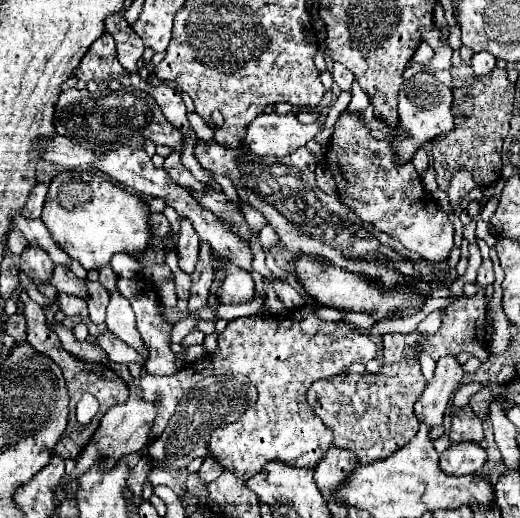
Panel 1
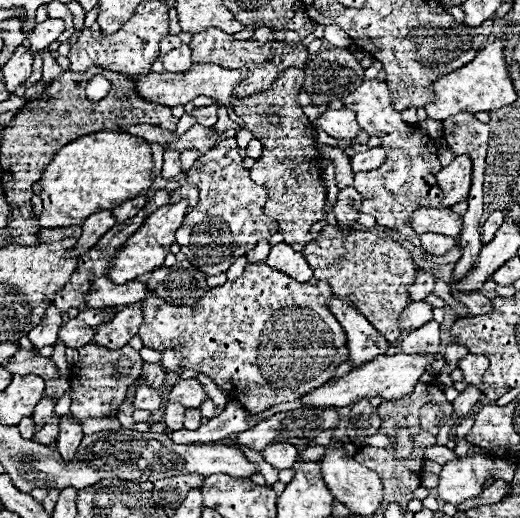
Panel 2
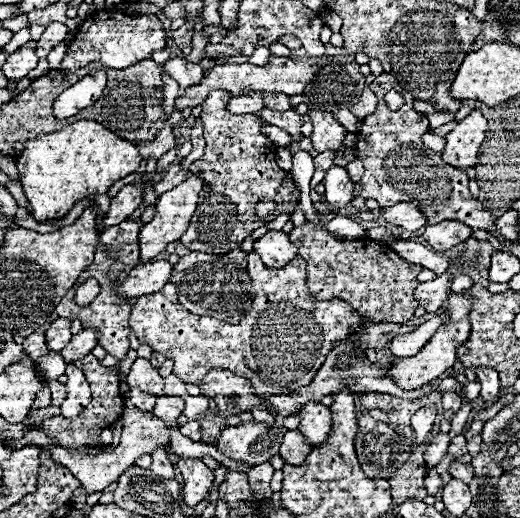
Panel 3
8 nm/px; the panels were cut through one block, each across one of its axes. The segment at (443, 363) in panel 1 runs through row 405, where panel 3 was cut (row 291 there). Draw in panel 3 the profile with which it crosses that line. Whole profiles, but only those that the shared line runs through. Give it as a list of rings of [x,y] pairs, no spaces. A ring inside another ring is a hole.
[[[446,270],[442,276],[438,276],[436,280],[430,282],[422,282],[416,292],[414,298],[418,300],[420,306],[426,308],[426,312],[436,312],[442,308],[442,304],[448,298],[448,288],[450,288],[450,278],[452,274]]]

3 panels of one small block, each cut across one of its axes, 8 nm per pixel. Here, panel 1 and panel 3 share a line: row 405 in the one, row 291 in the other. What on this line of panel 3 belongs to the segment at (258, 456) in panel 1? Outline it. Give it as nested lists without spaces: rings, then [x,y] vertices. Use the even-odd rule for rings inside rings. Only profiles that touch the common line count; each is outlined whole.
[[[250,252],[246,272],[252,280],[254,302],[240,324],[188,312],[178,302],[176,284],[168,282],[160,292],[138,298],[130,314],[130,328],[142,344],[150,344],[154,352],[172,358],[174,374],[186,384],[200,384],[208,370],[224,368],[250,378],[262,398],[292,394],[312,382],[332,346],[354,334],[364,316],[344,300],[314,300],[306,288],[306,262],[300,256],[282,268],[268,268],[256,252]]]

